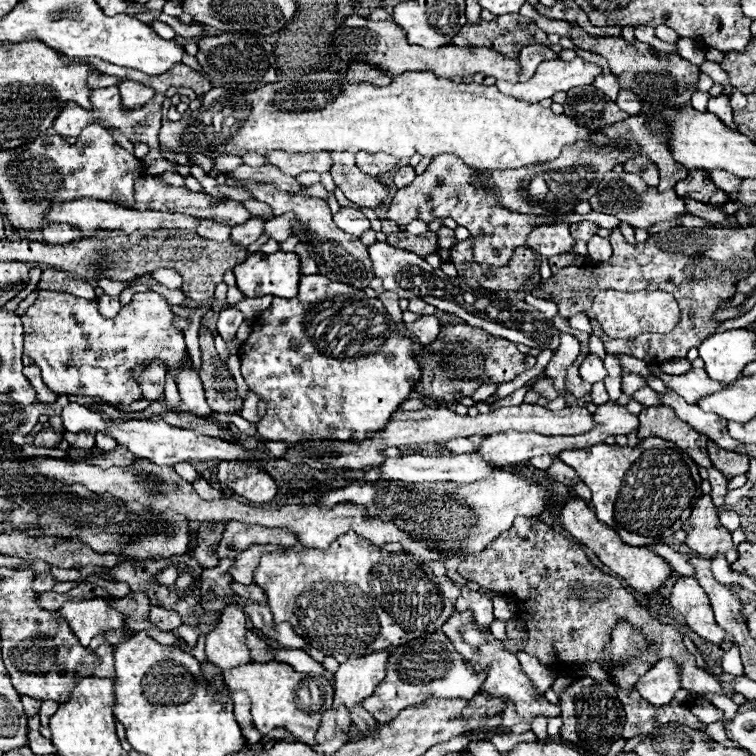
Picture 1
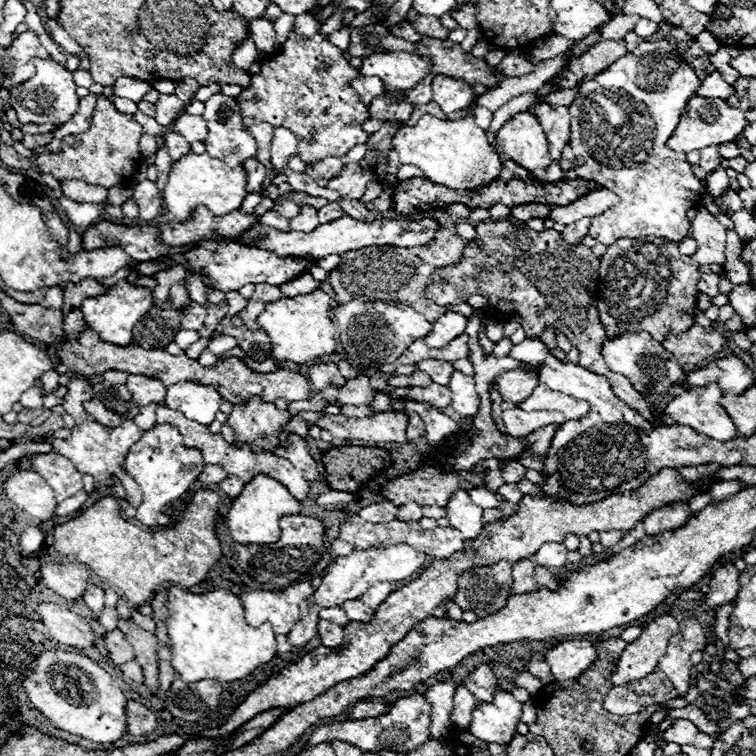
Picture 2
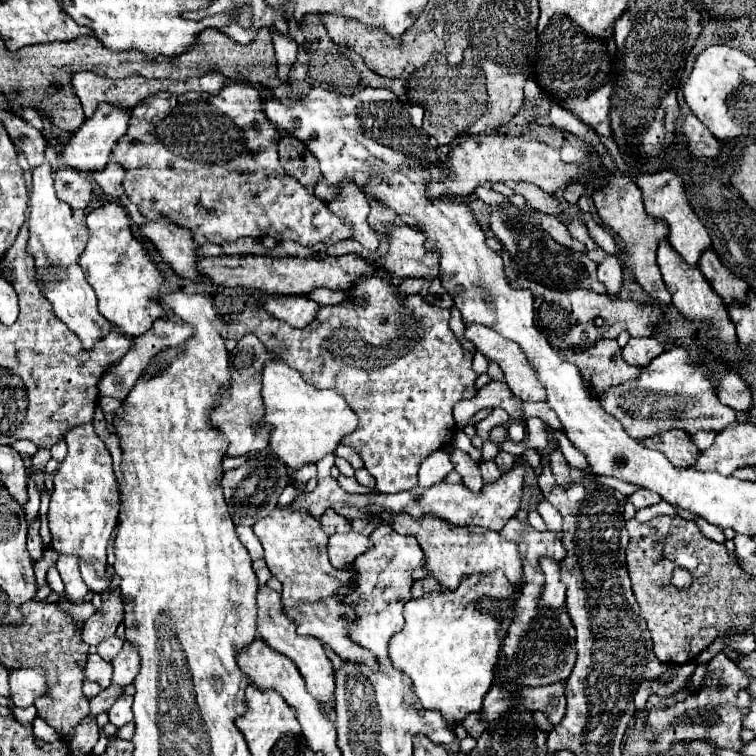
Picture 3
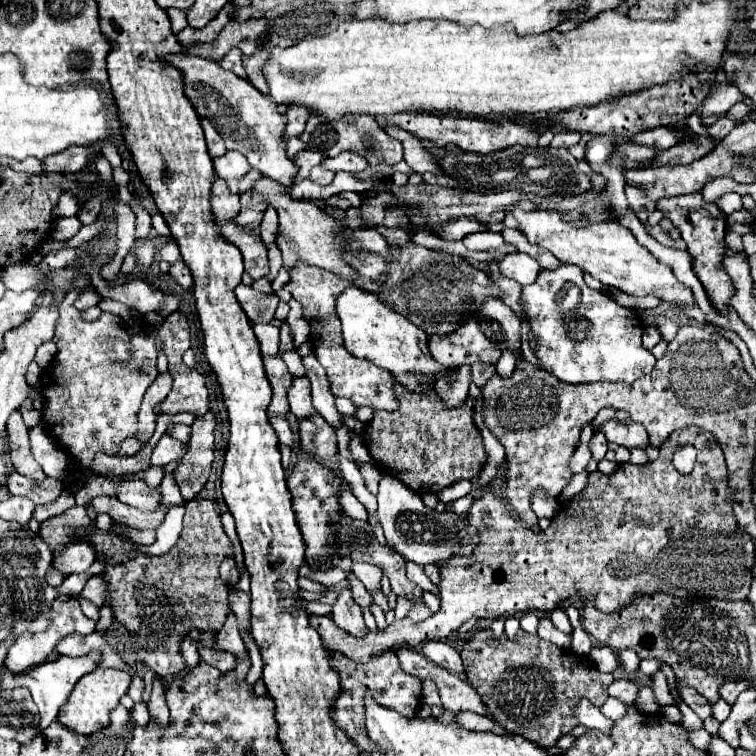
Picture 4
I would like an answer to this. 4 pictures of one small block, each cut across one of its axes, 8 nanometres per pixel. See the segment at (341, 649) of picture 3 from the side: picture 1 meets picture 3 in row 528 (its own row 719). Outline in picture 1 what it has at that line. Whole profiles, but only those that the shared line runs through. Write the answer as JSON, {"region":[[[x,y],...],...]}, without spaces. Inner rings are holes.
{"region":[[[266,662],[266,664],[244,664],[224,672],[224,682],[230,690],[244,690],[252,700],[252,718],[256,728],[262,734],[268,734],[274,728],[290,730],[296,740],[313,746],[316,732],[322,724],[324,712],[332,706],[332,684],[324,676],[300,674],[284,662]],[[312,682],[310,694],[306,696],[306,686]],[[320,706],[320,712],[312,712]]]}

